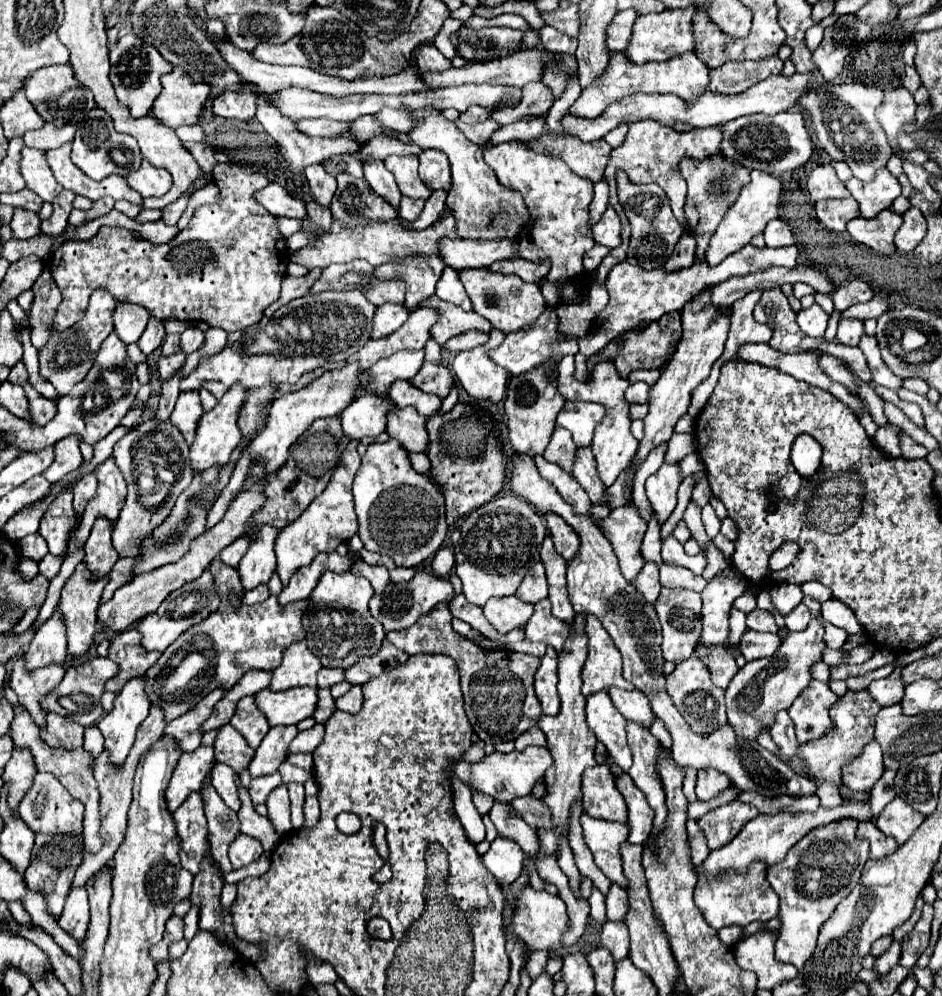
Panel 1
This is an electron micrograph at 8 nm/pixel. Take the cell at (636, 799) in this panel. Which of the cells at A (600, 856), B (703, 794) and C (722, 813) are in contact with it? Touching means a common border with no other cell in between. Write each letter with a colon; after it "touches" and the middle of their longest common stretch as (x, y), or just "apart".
A: touches (628, 833)
B: apart
C: apart

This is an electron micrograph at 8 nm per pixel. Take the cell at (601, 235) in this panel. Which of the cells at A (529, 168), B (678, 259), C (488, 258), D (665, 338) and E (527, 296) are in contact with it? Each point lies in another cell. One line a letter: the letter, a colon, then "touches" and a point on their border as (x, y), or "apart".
A: touches (592, 235)
B: apart
C: apart
D: apart
E: apart

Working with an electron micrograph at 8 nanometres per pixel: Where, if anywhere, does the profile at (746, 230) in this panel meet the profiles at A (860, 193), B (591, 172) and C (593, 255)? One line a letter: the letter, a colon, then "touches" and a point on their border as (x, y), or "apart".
A: apart
B: apart
C: apart

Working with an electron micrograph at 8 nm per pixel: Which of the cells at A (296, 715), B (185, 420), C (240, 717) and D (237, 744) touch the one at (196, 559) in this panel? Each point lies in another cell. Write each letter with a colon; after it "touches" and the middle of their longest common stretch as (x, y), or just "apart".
A: apart
B: apart
C: apart
D: apart

